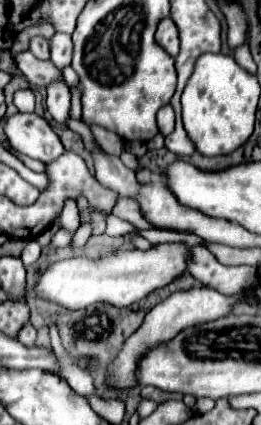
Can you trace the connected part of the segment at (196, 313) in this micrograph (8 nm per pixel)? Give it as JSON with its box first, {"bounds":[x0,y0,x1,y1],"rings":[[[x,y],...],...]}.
{"bounds":[110,288,238,388],"rings":[[[192,288],[188,292],[174,292],[172,296],[168,296],[166,300],[162,300],[158,306],[154,306],[146,318],[144,318],[144,324],[134,332],[134,336],[130,336],[122,348],[122,352],[118,354],[118,358],[112,362],[110,366],[110,384],[112,386],[118,386],[118,388],[128,388],[128,386],[136,386],[136,380],[134,380],[134,370],[136,370],[136,362],[138,358],[152,346],[160,344],[160,342],[166,342],[170,338],[174,338],[182,328],[188,328],[188,326],[194,326],[194,324],[200,324],[200,322],[210,322],[210,320],[216,320],[216,318],[222,318],[230,312],[232,304],[238,302],[238,298],[228,298],[228,296],[222,296],[220,292],[212,290],[212,288]]]}

